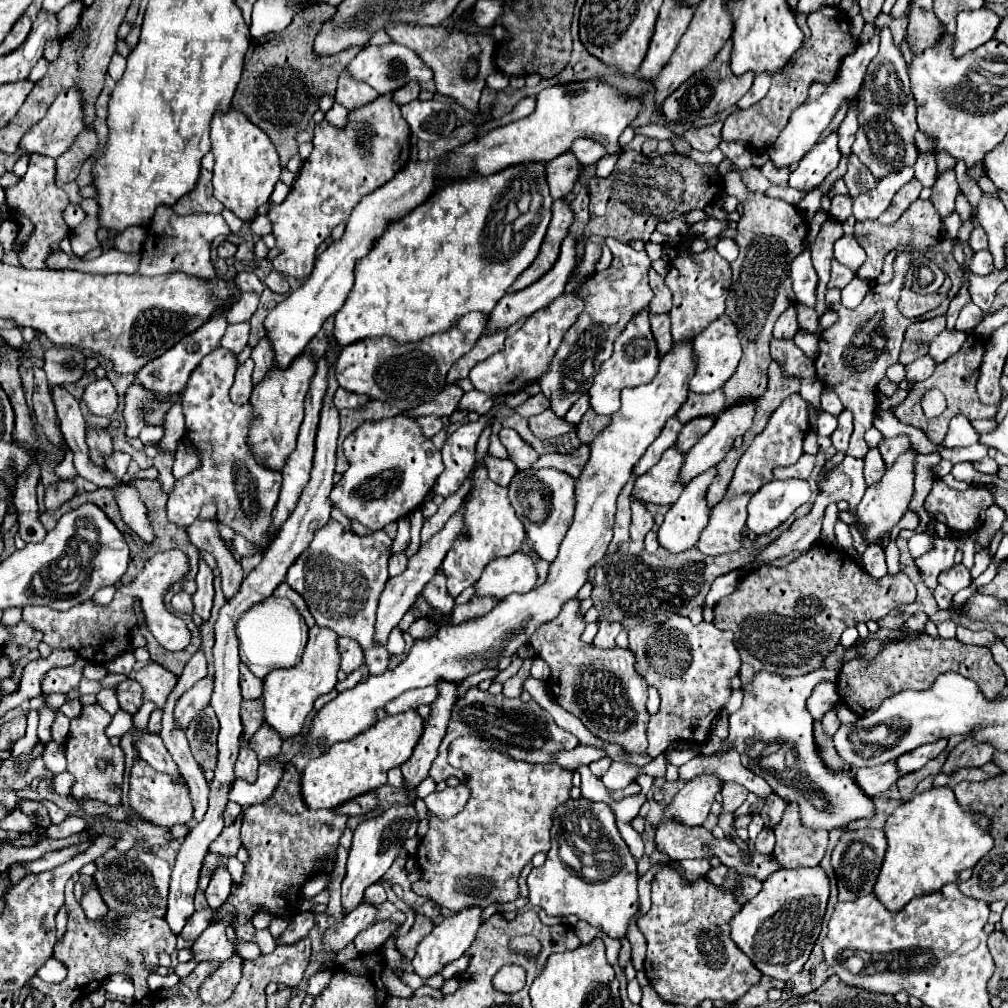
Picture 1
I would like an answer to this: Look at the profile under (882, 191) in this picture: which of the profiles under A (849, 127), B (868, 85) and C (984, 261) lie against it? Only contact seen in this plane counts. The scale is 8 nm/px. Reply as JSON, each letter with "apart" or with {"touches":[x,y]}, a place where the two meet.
{"A":"apart","B":{"touches":[895,170]},"C":"apart"}

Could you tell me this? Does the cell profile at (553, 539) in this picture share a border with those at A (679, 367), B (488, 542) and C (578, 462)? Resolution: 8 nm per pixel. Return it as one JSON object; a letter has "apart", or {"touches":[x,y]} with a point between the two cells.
{"A":{"touches":[570,524]},"B":{"touches":[516,514]},"C":{"touches":[555,470]}}

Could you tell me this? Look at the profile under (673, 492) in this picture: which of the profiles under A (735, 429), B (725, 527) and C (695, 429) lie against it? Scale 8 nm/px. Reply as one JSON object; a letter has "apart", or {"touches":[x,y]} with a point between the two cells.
{"A":{"touches":[679,471]},"B":"apart","C":{"touches":[678,450]}}

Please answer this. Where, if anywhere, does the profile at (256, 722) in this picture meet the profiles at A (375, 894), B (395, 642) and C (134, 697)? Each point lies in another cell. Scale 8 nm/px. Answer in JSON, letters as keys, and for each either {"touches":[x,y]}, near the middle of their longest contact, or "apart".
{"A":"apart","B":"apart","C":"apart"}

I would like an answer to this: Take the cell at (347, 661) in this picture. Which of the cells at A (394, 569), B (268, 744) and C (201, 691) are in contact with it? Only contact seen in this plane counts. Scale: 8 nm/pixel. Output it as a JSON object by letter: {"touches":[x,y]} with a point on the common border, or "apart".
{"A":"apart","B":"apart","C":"apart"}

